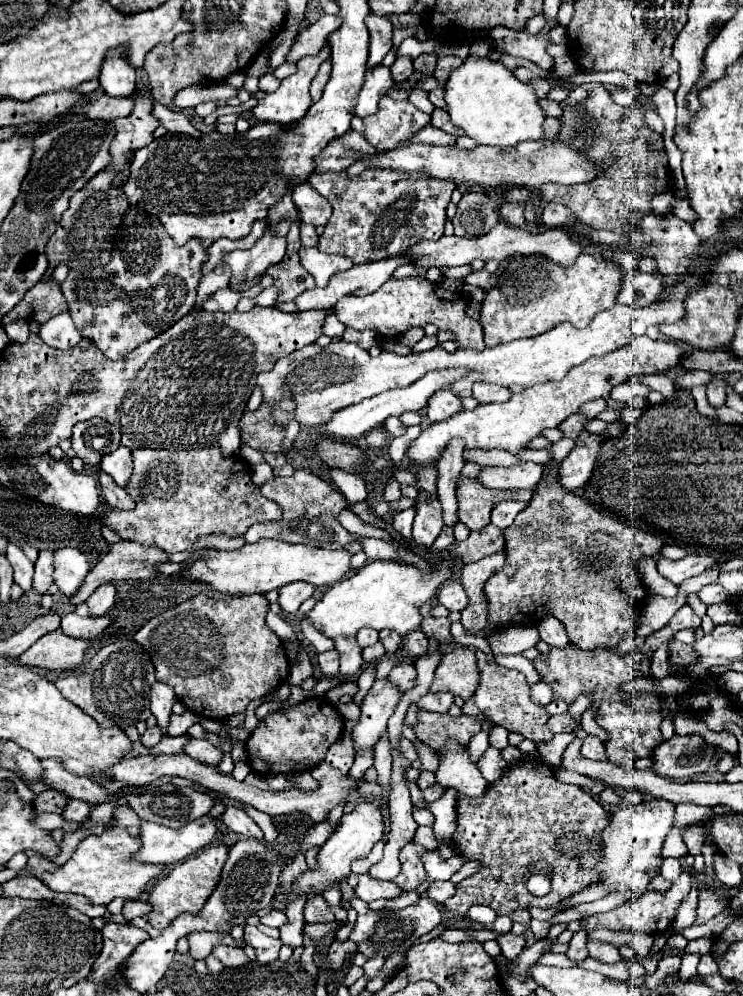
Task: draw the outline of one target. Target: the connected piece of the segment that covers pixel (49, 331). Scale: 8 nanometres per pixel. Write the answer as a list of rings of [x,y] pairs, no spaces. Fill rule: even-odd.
[[[61,313],[51,317],[47,323],[41,325],[39,329],[39,339],[45,341],[45,345],[55,347],[55,349],[71,349],[81,341],[79,331],[75,329],[73,321],[69,319],[69,313]]]

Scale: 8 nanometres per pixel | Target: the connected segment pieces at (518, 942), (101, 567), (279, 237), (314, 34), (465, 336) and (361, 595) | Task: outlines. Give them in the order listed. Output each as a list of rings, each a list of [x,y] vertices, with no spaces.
[[[507,933],[503,937],[497,939],[497,943],[501,945],[501,953],[505,955],[505,959],[509,961],[515,961],[515,957],[525,949],[527,941],[523,935],[513,935],[513,933]]]
[[[133,541],[115,543],[111,545],[113,551],[109,551],[103,561],[99,561],[89,575],[85,577],[85,583],[81,583],[81,591],[77,595],[69,597],[69,605],[81,605],[87,601],[87,597],[107,581],[121,581],[121,579],[151,579],[157,577],[155,563],[167,561],[167,553],[159,547],[143,547]]]
[[[281,219],[277,225],[267,225],[263,237],[251,249],[233,251],[225,257],[225,265],[231,269],[231,289],[239,283],[251,281],[259,273],[265,273],[269,265],[275,265],[283,259],[289,227],[289,219]]]
[[[321,15],[321,19],[317,23],[299,31],[299,35],[295,37],[295,41],[291,45],[291,51],[287,53],[285,61],[287,63],[297,63],[299,59],[303,59],[307,55],[317,55],[323,49],[329,33],[333,33],[339,25],[341,25],[339,15]]]
[[[407,277],[407,279],[389,279],[379,291],[365,295],[365,297],[345,297],[335,307],[335,315],[341,323],[347,327],[353,327],[357,331],[371,329],[387,339],[403,335],[411,327],[425,327],[427,323],[433,323],[439,327],[439,331],[453,331],[455,343],[459,347],[473,347],[481,351],[485,347],[483,343],[483,327],[465,317],[467,301],[451,291],[445,291],[441,285],[425,281],[421,277]]]
[[[439,559],[429,561],[429,571],[421,571],[415,565],[399,561],[373,561],[361,567],[351,577],[335,583],[315,605],[307,617],[315,629],[323,629],[323,635],[333,639],[337,635],[355,635],[361,627],[393,629],[401,637],[415,631],[421,625],[421,605],[431,603],[443,583],[453,577],[453,561]]]

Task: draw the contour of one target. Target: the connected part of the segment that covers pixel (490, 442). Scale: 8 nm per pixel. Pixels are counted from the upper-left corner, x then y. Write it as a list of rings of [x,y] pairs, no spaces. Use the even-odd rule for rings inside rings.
[[[647,335],[635,336],[629,345],[623,349],[611,351],[601,357],[587,359],[585,363],[573,367],[561,381],[547,381],[523,389],[515,393],[505,403],[489,403],[479,405],[473,411],[461,411],[447,421],[433,423],[425,429],[419,439],[415,439],[409,449],[407,457],[421,465],[435,463],[441,457],[441,451],[447,447],[449,439],[461,437],[467,441],[467,449],[505,449],[509,453],[517,453],[527,447],[527,441],[537,437],[547,427],[557,427],[565,417],[575,413],[583,403],[593,399],[607,399],[609,391],[615,385],[625,383],[629,377],[641,377],[651,373],[665,373],[679,364],[686,345],[681,342],[653,340]]]

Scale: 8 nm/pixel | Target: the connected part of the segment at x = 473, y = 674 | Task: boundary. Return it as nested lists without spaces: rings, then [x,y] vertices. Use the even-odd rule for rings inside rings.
[[[455,647],[445,653],[437,671],[431,691],[451,691],[453,695],[461,695],[469,699],[479,687],[479,667],[475,651],[469,647]]]

